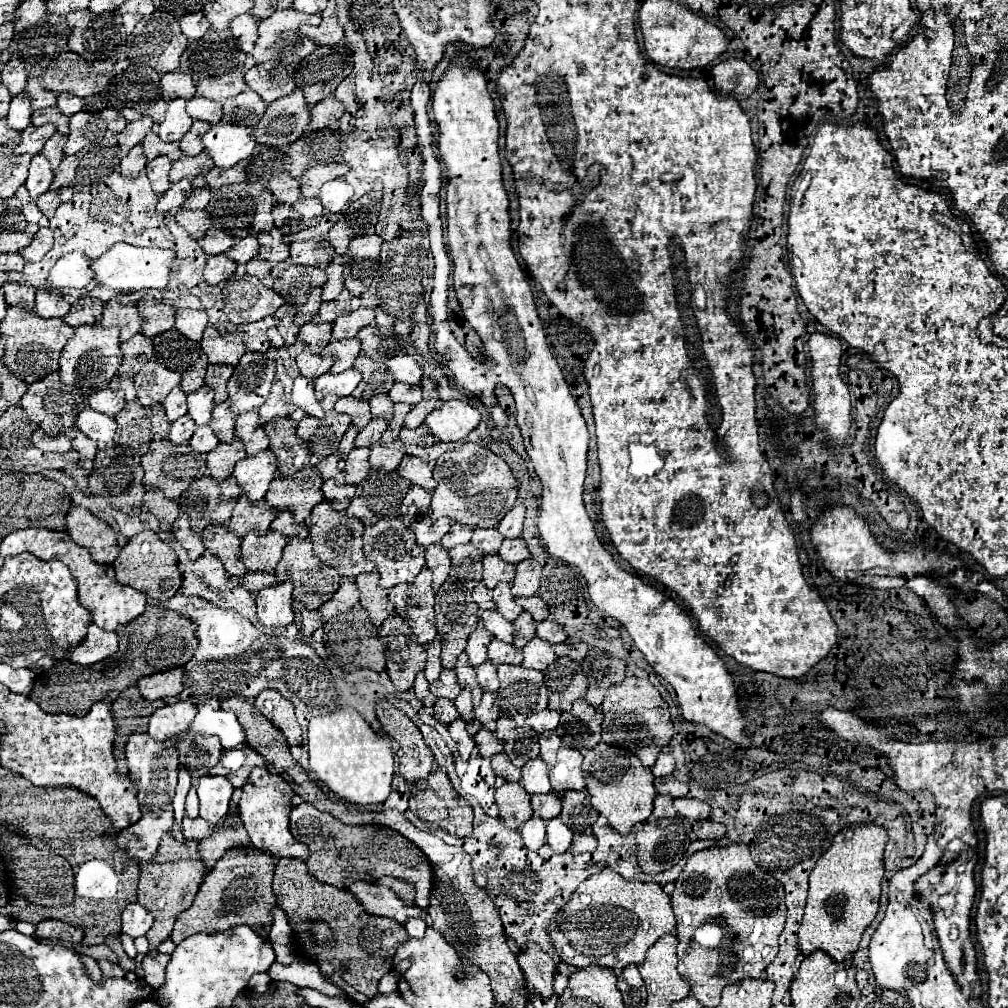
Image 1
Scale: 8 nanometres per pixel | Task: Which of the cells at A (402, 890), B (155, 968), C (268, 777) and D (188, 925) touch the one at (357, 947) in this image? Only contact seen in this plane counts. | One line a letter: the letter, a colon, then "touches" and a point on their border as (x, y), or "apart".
A: apart
B: apart
C: touches (291, 857)
D: touches (272, 881)

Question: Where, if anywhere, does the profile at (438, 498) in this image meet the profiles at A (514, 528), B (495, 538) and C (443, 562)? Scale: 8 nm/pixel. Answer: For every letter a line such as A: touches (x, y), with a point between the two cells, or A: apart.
A: touches (505, 514)
B: touches (484, 527)
C: apart

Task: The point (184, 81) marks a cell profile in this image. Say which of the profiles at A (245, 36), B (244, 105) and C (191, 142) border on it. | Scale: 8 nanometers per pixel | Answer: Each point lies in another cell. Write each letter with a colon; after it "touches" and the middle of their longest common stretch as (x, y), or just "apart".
A: apart
B: apart
C: apart

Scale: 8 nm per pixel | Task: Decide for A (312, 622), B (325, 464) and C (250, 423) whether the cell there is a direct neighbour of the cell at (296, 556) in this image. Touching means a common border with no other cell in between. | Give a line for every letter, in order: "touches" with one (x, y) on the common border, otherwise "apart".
A: touches (305, 606)
B: apart
C: apart

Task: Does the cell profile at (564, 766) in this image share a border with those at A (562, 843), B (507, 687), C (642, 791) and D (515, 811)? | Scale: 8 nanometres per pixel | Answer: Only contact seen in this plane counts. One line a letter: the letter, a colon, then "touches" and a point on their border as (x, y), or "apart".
A: apart
B: apart
C: touches (583, 773)
D: apart

